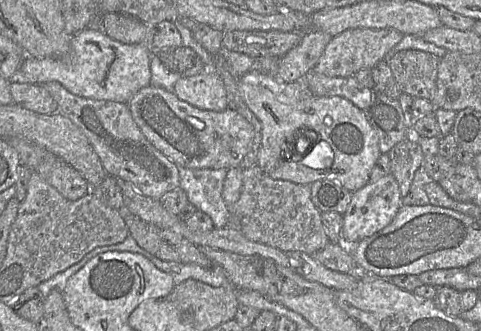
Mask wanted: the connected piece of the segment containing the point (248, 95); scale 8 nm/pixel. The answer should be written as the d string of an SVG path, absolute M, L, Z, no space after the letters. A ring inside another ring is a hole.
M238 80L239 92L246 105L261 123L261 143L257 165L273 179L288 180L297 184L312 184L321 179L334 180L351 192L364 187L370 181L370 173L381 151L378 135L369 123L364 111L341 96L313 95L296 103L283 103L260 83ZM299 133L309 139L309 148L303 154L291 150L291 143Z

